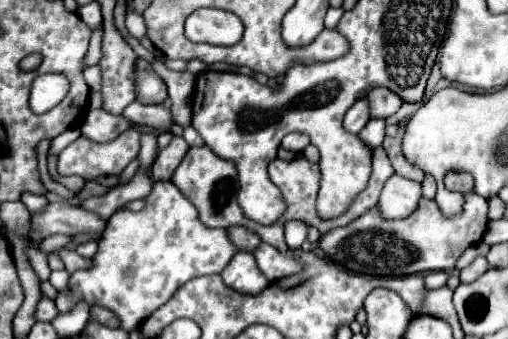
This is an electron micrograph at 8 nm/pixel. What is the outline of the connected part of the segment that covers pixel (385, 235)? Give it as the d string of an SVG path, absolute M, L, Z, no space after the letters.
M476 193L466 195L464 211L460 215L454 215L452 219L444 217L438 211L434 201L422 197L418 209L400 221L388 221L388 219L380 217L378 207L372 207L372 209L368 209L368 213L364 213L356 221L324 233L318 241L318 249L322 249L326 253L326 257L336 261L338 265L342 265L354 273L364 273L364 275L398 275L400 277L400 275L412 275L412 273L420 273L420 271L450 271L450 269L454 269L458 257L470 245L474 245L482 239L486 225L488 225L488 201Z

